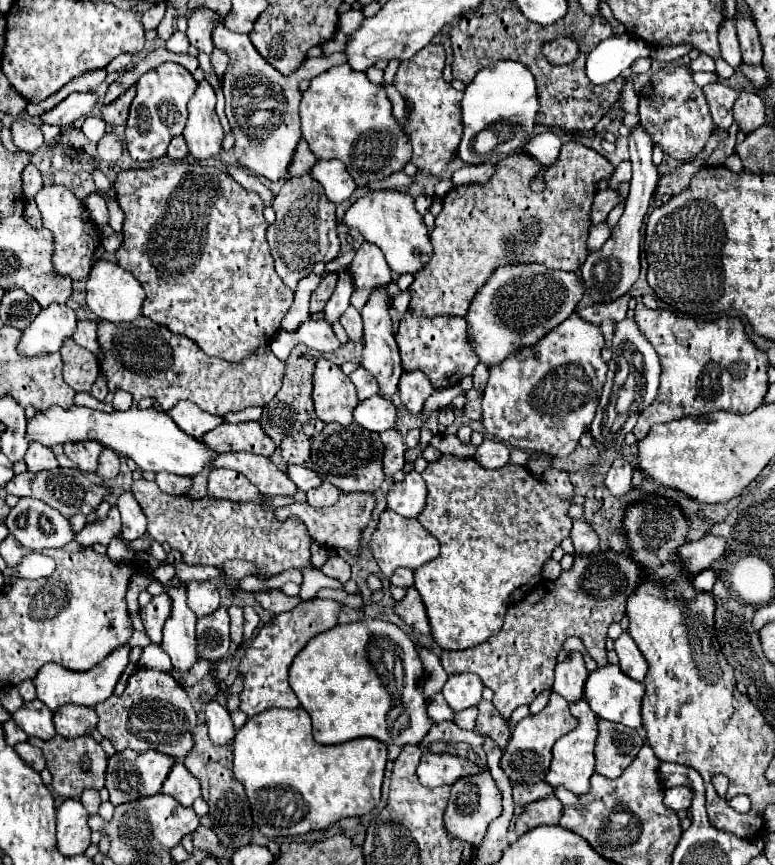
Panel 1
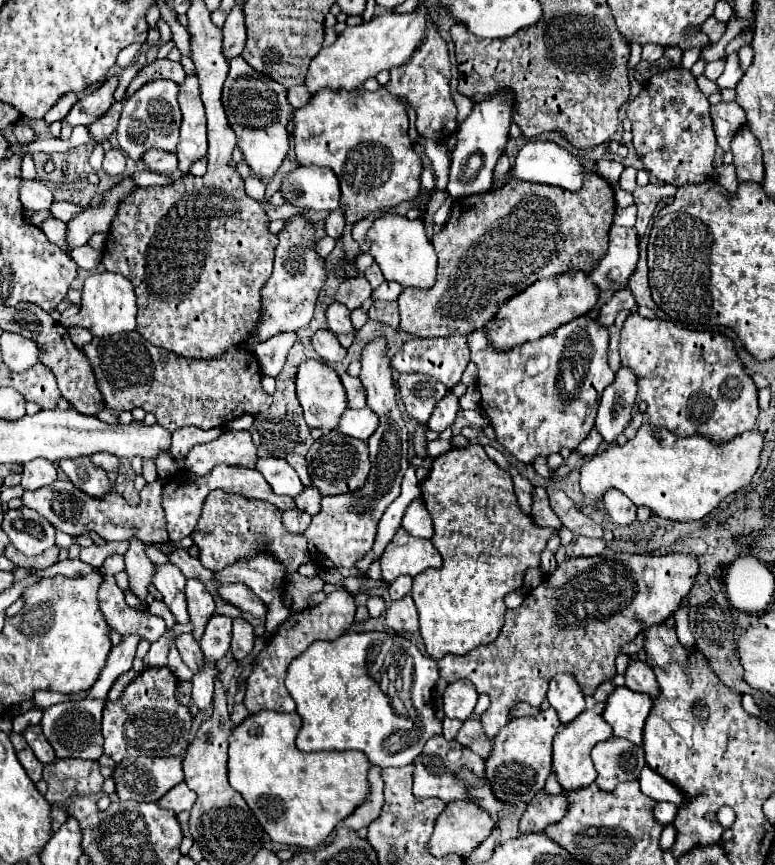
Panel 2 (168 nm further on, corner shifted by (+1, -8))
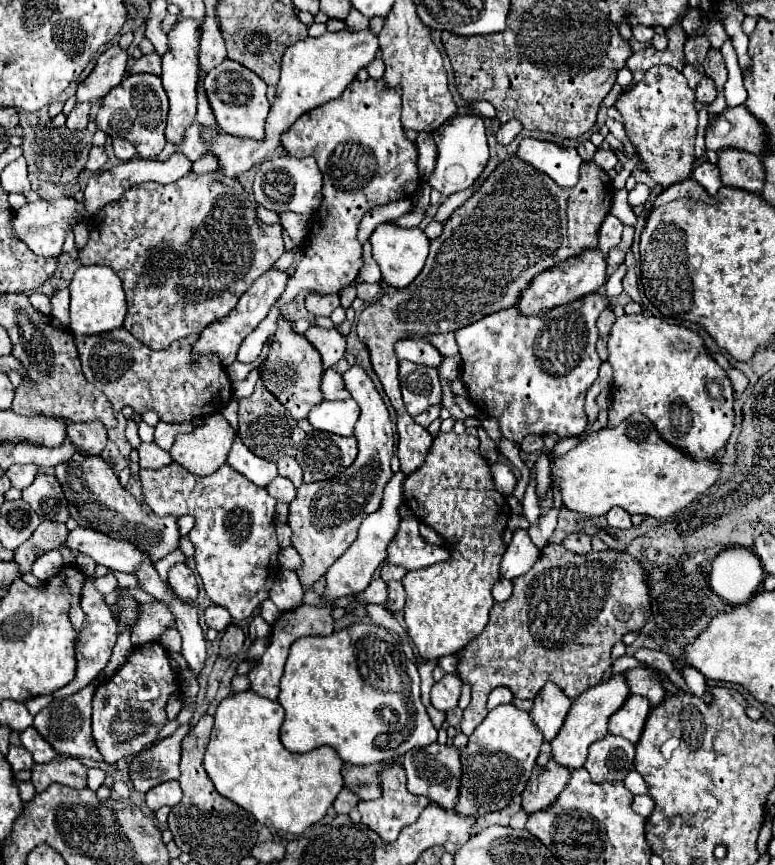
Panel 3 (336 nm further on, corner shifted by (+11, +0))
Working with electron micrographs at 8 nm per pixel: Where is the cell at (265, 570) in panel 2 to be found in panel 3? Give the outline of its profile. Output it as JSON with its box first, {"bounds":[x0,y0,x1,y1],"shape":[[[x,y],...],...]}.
{"bounds":[139,462,281,622],"shape":[[[171,462],[159,470],[139,470],[139,476],[141,476],[141,488],[143,488],[143,502],[151,508],[155,516],[163,518],[171,514],[179,518],[183,514],[191,514],[197,518],[195,528],[189,532],[189,540],[195,546],[197,572],[203,580],[205,592],[211,598],[211,602],[227,608],[237,622],[249,618],[255,612],[255,608],[269,598],[271,584],[279,574],[277,554],[281,548],[279,548],[279,542],[275,536],[275,524],[273,524],[275,498],[271,498],[265,488],[259,488],[253,482],[247,482],[247,478],[243,478],[243,474],[233,470],[233,466],[229,464],[223,464],[211,476],[195,476],[183,470],[183,466]]]}

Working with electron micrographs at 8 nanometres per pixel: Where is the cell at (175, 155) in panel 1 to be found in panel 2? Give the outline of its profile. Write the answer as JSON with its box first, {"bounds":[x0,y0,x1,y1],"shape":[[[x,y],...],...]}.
{"bounds":[143,150,177,174],"shape":[[[147,150],[147,154],[143,154],[143,162],[145,162],[145,166],[149,166],[149,170],[159,172],[159,174],[177,172],[177,156],[171,152]]]}

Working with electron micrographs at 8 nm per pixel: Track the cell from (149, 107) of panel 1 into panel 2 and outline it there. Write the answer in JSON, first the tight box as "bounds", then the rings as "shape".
{"bounds":[117,80,181,160],"shape":[[[153,80],[141,86],[133,96],[123,102],[123,112],[117,126],[117,142],[121,150],[133,158],[141,160],[145,150],[157,148],[165,152],[175,152],[179,142],[179,126],[181,126],[181,110],[177,104],[179,86],[171,80]]]}

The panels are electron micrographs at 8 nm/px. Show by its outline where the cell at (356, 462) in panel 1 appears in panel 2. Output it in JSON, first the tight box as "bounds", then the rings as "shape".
{"bounds":[305,430,371,496],"shape":[[[337,430],[325,432],[319,440],[315,440],[305,458],[307,458],[307,468],[311,474],[313,486],[321,492],[321,496],[335,496],[335,494],[357,490],[359,486],[365,484],[371,470],[367,444],[357,438],[349,438]]]}

